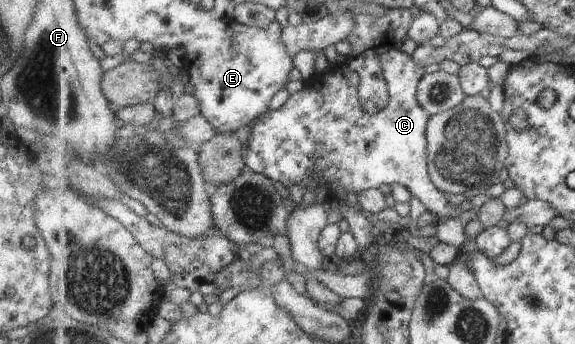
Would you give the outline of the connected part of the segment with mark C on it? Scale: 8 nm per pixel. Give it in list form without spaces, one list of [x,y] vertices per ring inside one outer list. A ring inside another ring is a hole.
[[[398,46],[385,51],[379,57],[379,63],[391,97],[387,108],[375,115],[365,113],[359,101],[360,75],[350,69],[346,62],[339,63],[323,73],[315,73],[300,91],[291,94],[291,99],[283,107],[270,108],[253,125],[244,157],[247,168],[257,174],[267,175],[282,189],[289,183],[294,183],[305,187],[306,191],[312,191],[310,187],[317,185],[316,187],[322,191],[321,196],[318,196],[319,199],[330,196],[334,201],[344,198],[345,192],[348,191],[354,191],[359,195],[366,189],[397,183],[410,189],[411,193],[431,214],[436,215],[439,221],[461,219],[463,215],[469,218],[472,213],[463,213],[459,205],[453,207],[447,203],[449,194],[444,193],[443,189],[439,189],[433,183],[429,173],[427,128],[431,116],[418,101],[419,82],[427,75],[423,65],[417,65],[413,57],[401,52]]]

